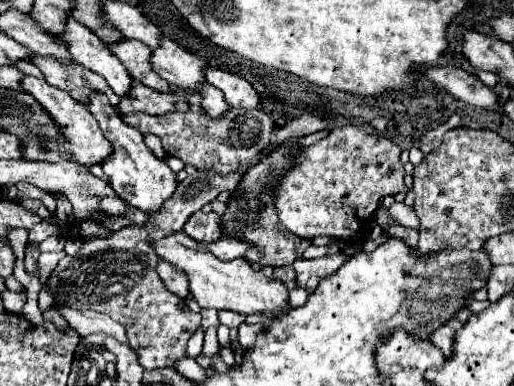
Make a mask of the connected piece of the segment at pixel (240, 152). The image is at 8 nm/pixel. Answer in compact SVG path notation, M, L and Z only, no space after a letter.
M197 95L189 99L191 107L187 111L175 111L165 115L147 115L147 113L131 113L123 115L123 121L137 127L143 135L159 135L163 141L163 149L167 155L179 157L183 163L191 163L199 171L215 171L219 175L233 173L241 163L257 157L271 143L271 133L275 123L269 113L259 107L253 109L229 109L223 117L211 119L199 107Z

